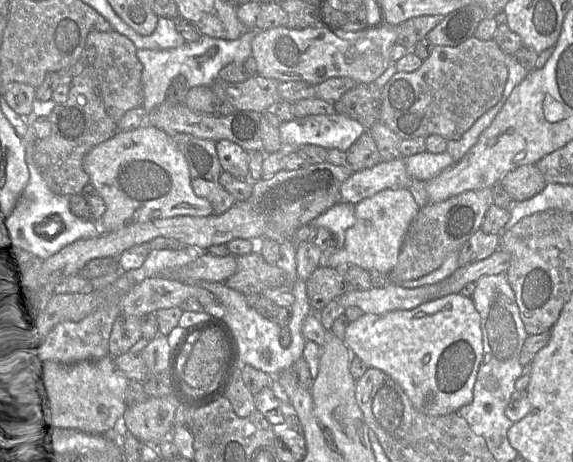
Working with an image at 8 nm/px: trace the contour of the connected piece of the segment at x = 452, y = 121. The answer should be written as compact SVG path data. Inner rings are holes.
M473 36L455 47L435 46L430 56L422 62L419 69L413 72L397 71L382 88L382 105L379 121L393 131L401 140L428 137L432 134L440 135L447 141L459 139L484 113L500 101L508 78L508 68L506 66L505 56L506 54L494 40L484 41Z

